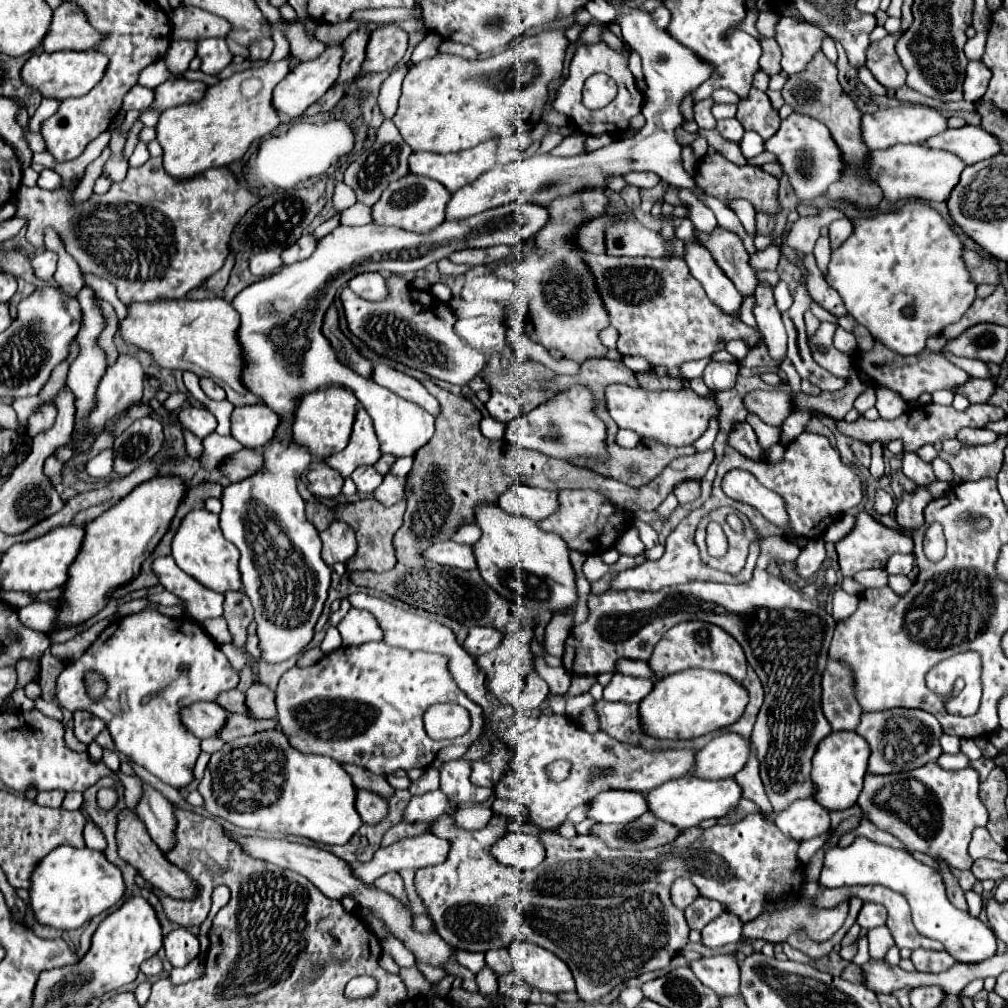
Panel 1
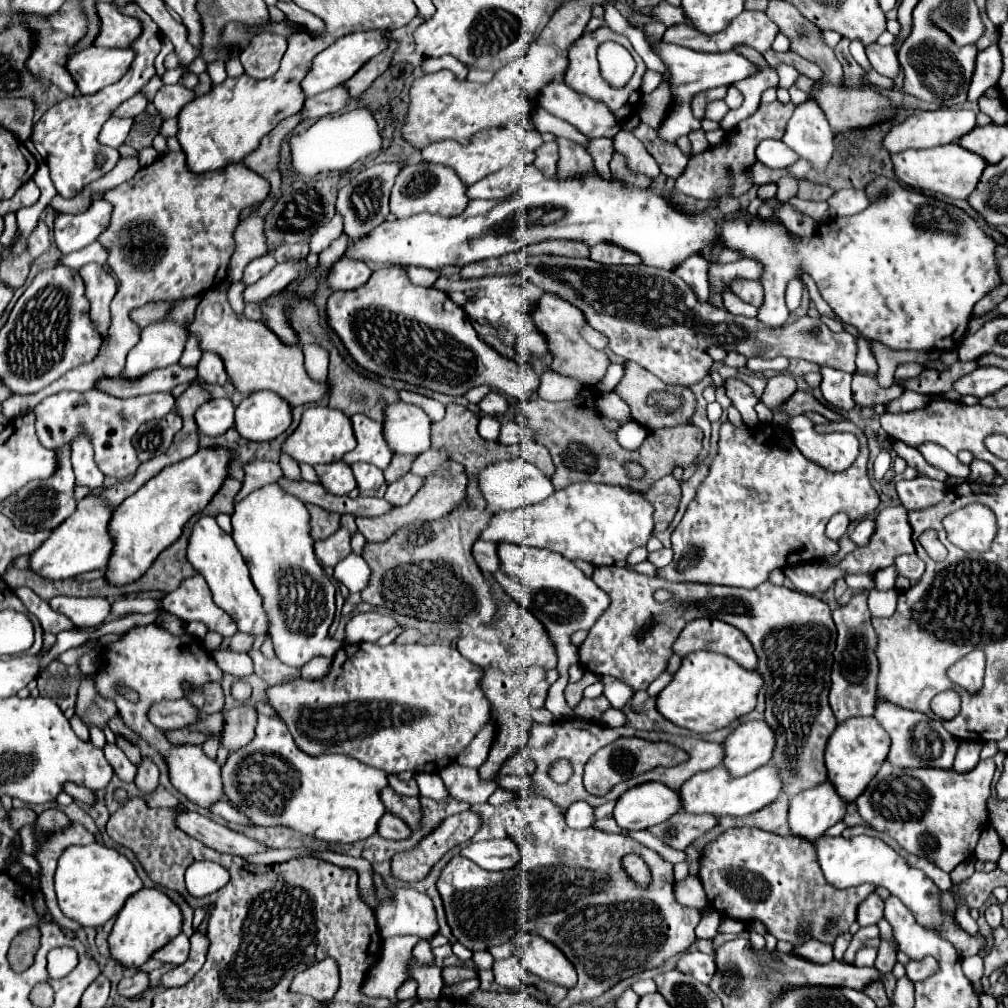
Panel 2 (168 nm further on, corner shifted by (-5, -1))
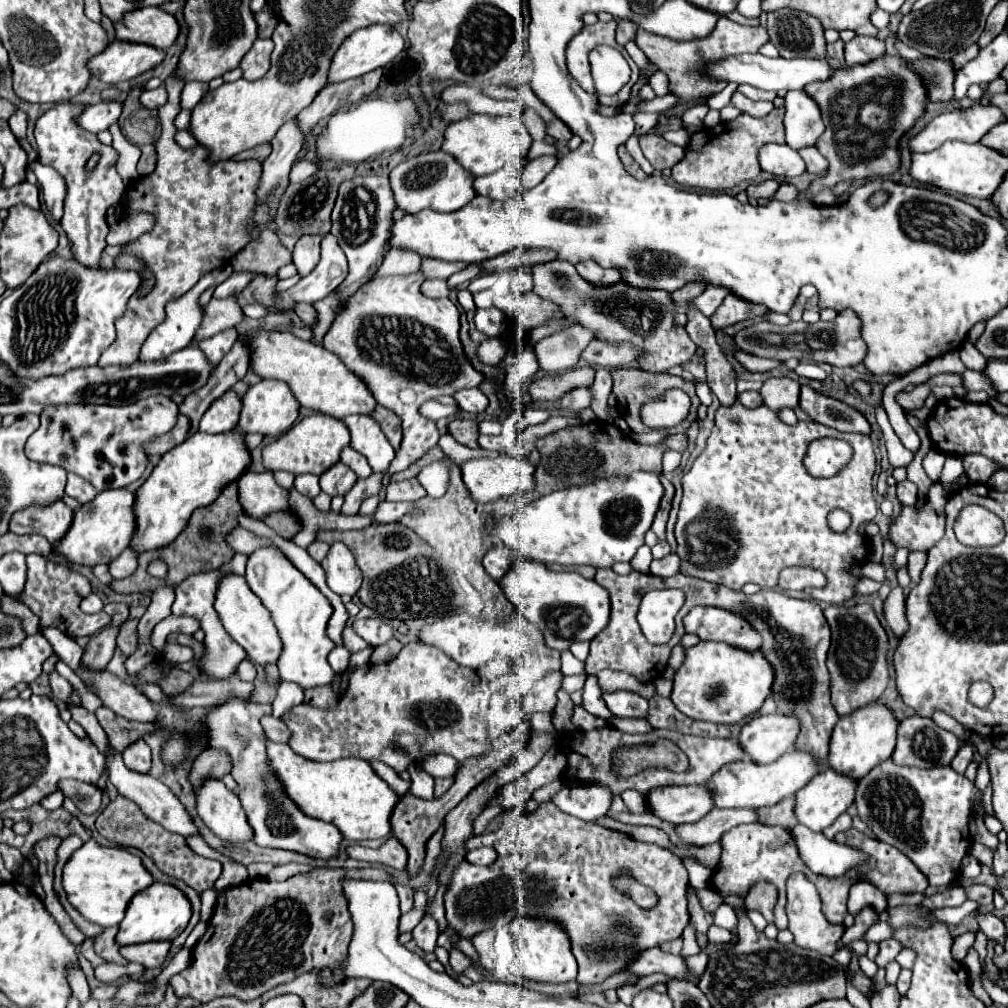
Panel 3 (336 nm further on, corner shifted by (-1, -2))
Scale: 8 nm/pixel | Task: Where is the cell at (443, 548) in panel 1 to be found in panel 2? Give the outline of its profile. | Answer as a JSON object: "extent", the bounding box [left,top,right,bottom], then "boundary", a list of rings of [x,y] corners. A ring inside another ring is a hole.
{"extent":[472,540,500,574],"boundary":[[[476,540],[472,546],[472,554],[476,564],[480,566],[480,570],[494,574],[500,566],[500,558],[496,552],[496,544],[494,542],[486,542],[486,540]]]}

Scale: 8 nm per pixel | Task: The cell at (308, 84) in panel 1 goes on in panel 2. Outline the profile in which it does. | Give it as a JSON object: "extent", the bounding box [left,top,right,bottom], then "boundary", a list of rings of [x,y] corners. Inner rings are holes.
{"extent":[302,30,388,96],"boundary":[[[362,30],[362,32],[352,32],[346,34],[342,38],[338,38],[332,46],[328,46],[324,52],[320,52],[314,62],[312,62],[312,70],[308,72],[308,76],[302,80],[302,90],[306,96],[316,96],[320,92],[326,92],[334,86],[340,86],[342,82],[350,80],[362,66],[366,60],[378,56],[382,50],[386,50],[388,46],[388,36],[384,36],[380,30]]]}

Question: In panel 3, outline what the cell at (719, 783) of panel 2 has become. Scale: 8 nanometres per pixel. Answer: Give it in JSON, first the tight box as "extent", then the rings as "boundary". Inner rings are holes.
{"extent":[710,751,818,809],"boundary":[[[788,751],[782,757],[778,757],[774,763],[768,765],[756,765],[750,761],[738,761],[728,763],[720,771],[716,771],[710,777],[710,791],[714,795],[714,805],[724,809],[744,807],[744,809],[762,809],[772,807],[778,801],[794,795],[798,789],[802,789],[814,775],[818,773],[818,767],[814,767],[814,761],[802,753],[802,751]]]}

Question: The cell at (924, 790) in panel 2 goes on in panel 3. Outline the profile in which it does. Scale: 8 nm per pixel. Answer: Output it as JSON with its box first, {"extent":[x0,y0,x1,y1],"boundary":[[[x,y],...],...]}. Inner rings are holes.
{"extent":[854,759,982,885],"boundary":[[[886,759],[858,781],[854,799],[858,807],[858,817],[872,829],[872,833],[884,843],[890,843],[898,847],[902,853],[910,855],[910,859],[914,859],[914,863],[918,863],[918,867],[926,871],[930,885],[948,885],[960,875],[960,861],[972,845],[970,835],[970,817],[974,811],[972,807],[978,805],[980,801],[982,791],[976,787],[976,783],[964,775],[958,775],[952,767],[934,769],[900,767],[894,765],[892,759]]]}

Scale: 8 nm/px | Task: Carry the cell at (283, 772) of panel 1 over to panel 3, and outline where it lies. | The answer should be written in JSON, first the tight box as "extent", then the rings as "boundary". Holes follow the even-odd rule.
{"extent":[266,739,398,841],"boundary":[[[272,739],[266,741],[266,757],[276,779],[282,783],[284,793],[304,815],[332,823],[348,841],[380,839],[390,835],[388,819],[398,795],[374,773],[368,761],[348,757],[330,763],[318,763],[300,757],[286,743],[276,743]]]}

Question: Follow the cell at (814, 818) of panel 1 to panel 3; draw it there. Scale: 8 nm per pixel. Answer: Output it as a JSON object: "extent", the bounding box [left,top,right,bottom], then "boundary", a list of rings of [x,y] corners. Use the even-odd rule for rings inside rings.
{"extent":[796,769,854,831],"boundary":[[[824,769],[796,793],[796,821],[812,831],[824,831],[854,801],[854,787],[854,779]]]}

